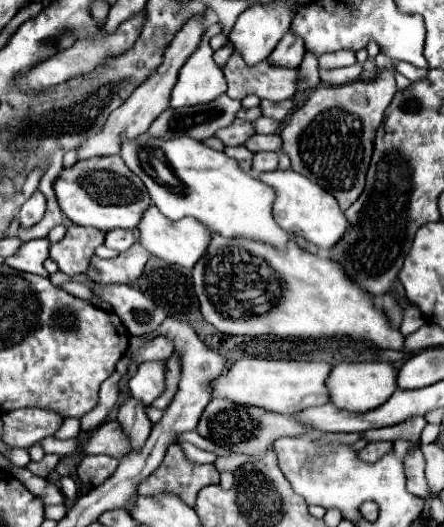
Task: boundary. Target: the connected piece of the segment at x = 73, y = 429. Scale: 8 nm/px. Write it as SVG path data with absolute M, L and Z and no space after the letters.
M65 419L63 421L63 425L61 425L61 429L55 433L59 439L69 439L69 437L77 437L79 435L79 431L81 431L81 427L79 427L79 419Z

